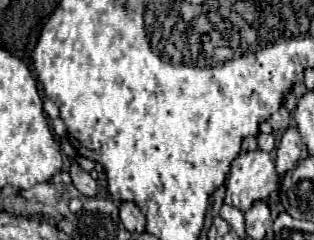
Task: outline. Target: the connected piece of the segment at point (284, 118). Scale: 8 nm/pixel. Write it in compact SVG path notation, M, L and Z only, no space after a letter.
M282 106L280 110L276 110L270 118L268 118L268 124L274 128L274 130L280 130L280 132L284 132L288 126L290 126L290 114L288 114L288 110Z

